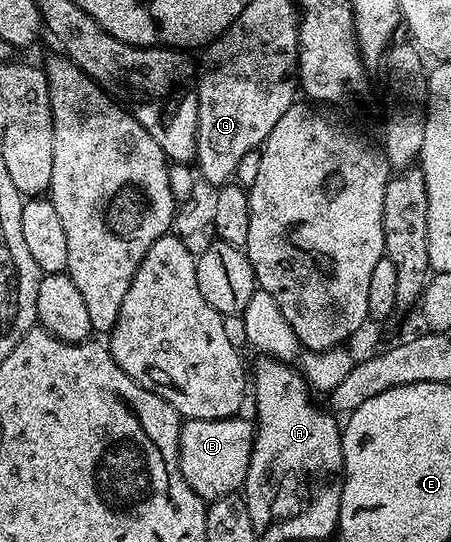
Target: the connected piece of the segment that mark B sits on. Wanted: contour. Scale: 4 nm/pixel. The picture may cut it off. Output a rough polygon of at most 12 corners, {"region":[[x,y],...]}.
{"region":[[188,418],[178,463],[196,496],[243,489],[255,423]]}

